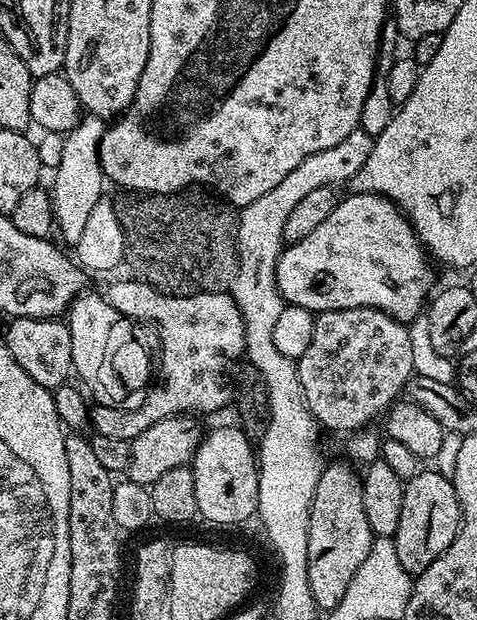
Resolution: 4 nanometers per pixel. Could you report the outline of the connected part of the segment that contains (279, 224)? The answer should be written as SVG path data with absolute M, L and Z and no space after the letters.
M358 128L347 136L347 140L339 140L335 148L327 148L323 152L315 152L315 156L307 156L299 168L295 168L280 184L275 184L271 192L259 196L259 200L251 200L251 204L240 207L237 219L237 247L239 248L239 272L233 281L231 291L233 299L242 316L245 317L245 354L248 365L254 366L267 388L269 397L269 421L265 423L265 430L259 439L259 453L257 465L259 473L259 496L257 497L256 517L261 518L265 525L264 533L267 538L285 538L285 530L297 530L297 506L311 508L315 496L315 484L319 484L319 476L323 469L321 462L321 434L322 427L317 418L310 412L305 402L303 386L300 384L297 362L283 356L279 348L275 348L275 319L283 313L287 304L277 287L277 261L281 259L281 252L286 245L285 225L287 216L295 209L295 204L303 200L315 188L333 186L337 182L348 183L367 164L367 156L371 156L374 137Z

